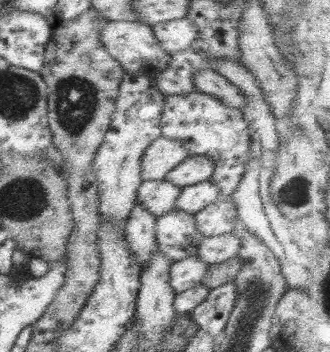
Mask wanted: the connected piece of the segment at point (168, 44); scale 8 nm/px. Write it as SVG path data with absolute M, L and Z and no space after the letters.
M187 18L156 23L151 28L159 46L169 55L190 49L198 38L197 26Z

